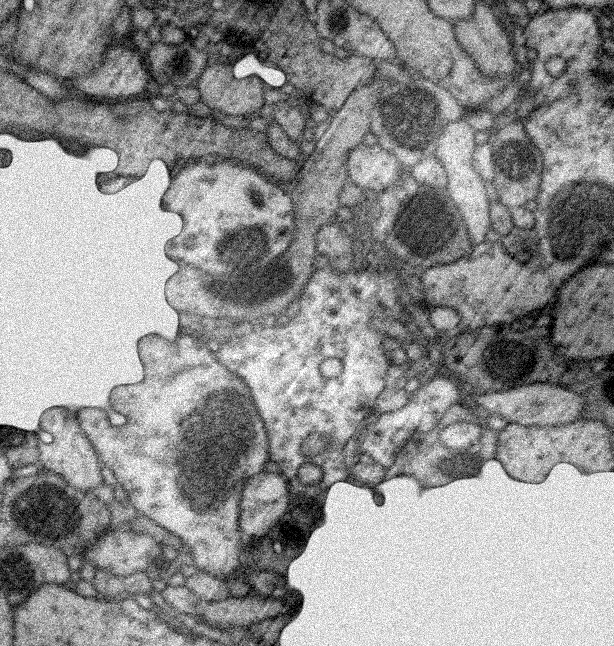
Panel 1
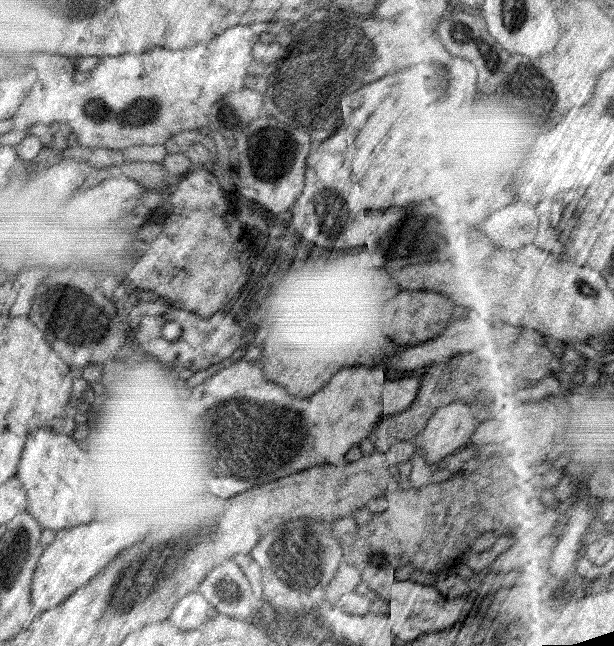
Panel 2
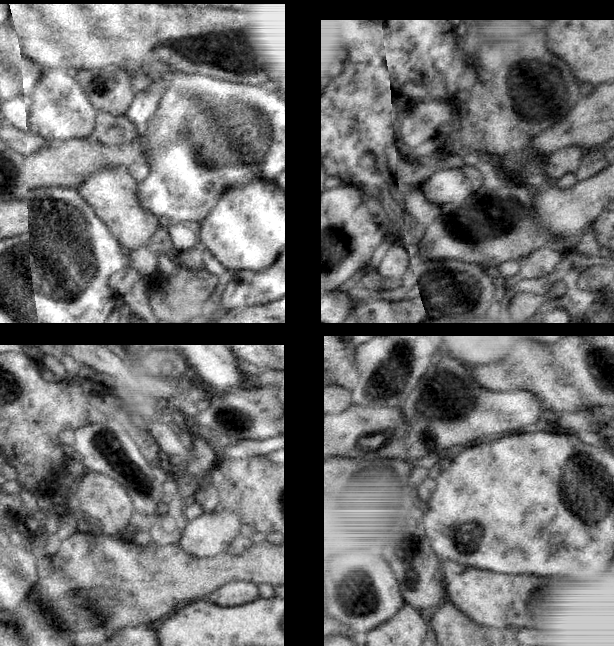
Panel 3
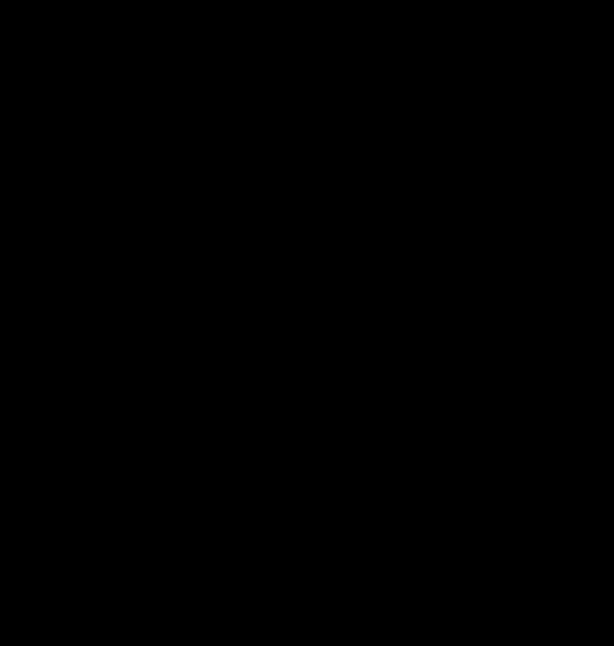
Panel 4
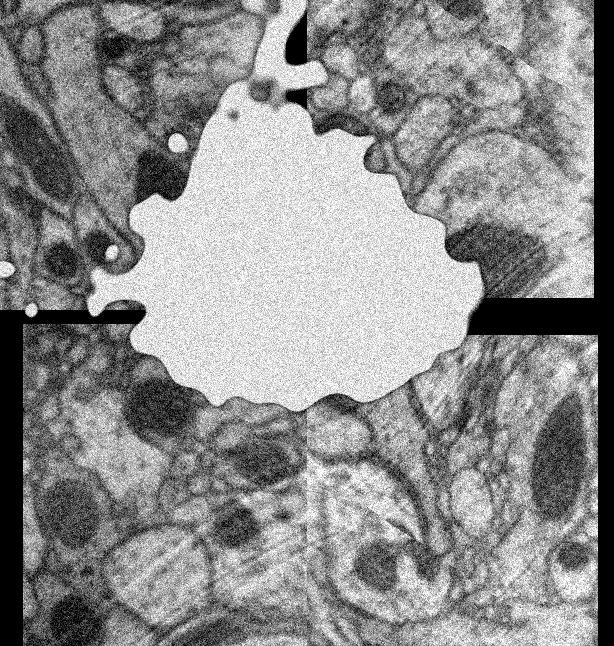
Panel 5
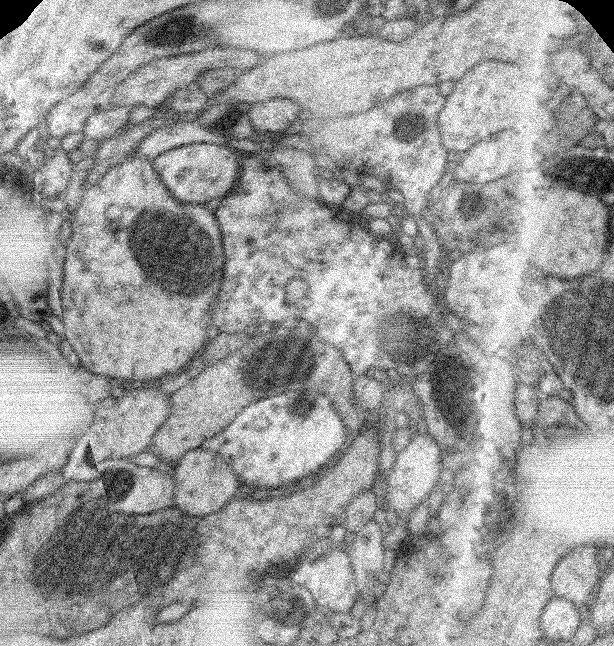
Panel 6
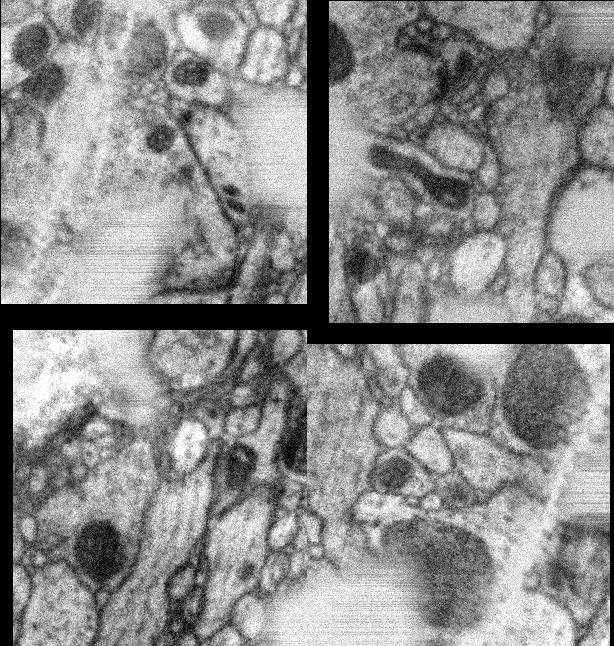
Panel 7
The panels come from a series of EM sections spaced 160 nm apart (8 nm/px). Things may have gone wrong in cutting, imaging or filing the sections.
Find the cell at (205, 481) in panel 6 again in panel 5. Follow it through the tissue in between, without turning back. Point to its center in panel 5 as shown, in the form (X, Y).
(330, 432)

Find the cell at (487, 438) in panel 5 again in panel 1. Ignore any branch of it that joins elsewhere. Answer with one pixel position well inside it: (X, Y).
(182, 65)

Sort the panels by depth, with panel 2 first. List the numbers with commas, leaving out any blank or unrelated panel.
2, 3, 7, 6, 1, 5

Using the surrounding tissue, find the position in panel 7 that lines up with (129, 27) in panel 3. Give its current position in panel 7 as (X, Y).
(345, 500)

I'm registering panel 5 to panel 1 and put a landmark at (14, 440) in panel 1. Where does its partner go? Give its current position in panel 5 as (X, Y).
(391, 100)

